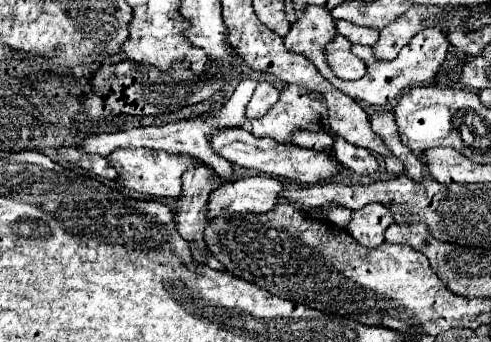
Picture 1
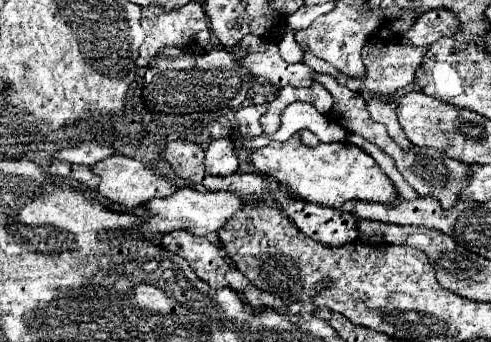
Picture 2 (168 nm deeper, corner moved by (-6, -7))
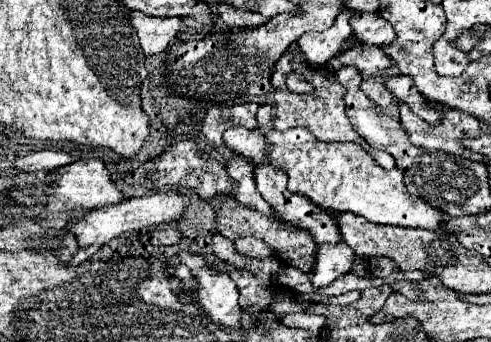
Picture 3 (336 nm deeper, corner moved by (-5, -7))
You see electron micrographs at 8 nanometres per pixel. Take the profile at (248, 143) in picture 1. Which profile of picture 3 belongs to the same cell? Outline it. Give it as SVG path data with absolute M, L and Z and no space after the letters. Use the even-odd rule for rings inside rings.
M306 128L276 130L266 134L270 140L268 162L274 168L284 168L288 174L288 188L294 194L310 198L316 206L330 212L352 212L376 224L440 230L444 214L432 208L418 196L412 196L402 180L398 168L384 170L368 152L354 142L320 142Z

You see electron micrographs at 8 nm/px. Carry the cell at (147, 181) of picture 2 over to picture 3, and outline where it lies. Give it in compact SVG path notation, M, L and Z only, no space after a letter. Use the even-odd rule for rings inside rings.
M98 158L92 160L76 160L64 168L58 168L58 180L52 184L50 188L50 200L48 200L48 208L52 212L66 212L72 208L100 208L100 206L110 206L110 204L118 204L122 200L126 200L128 196L124 192L120 192L116 188L116 184L112 182L106 164Z

